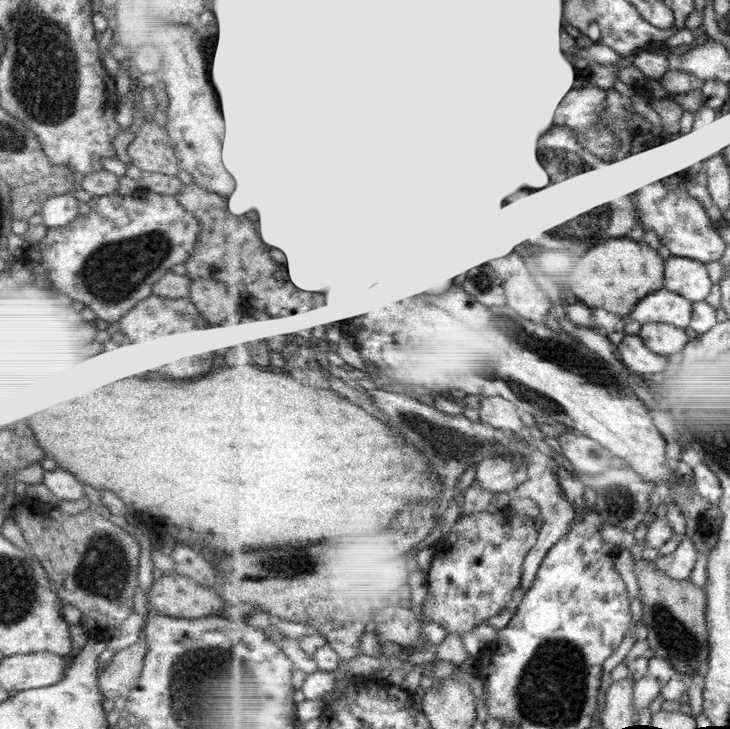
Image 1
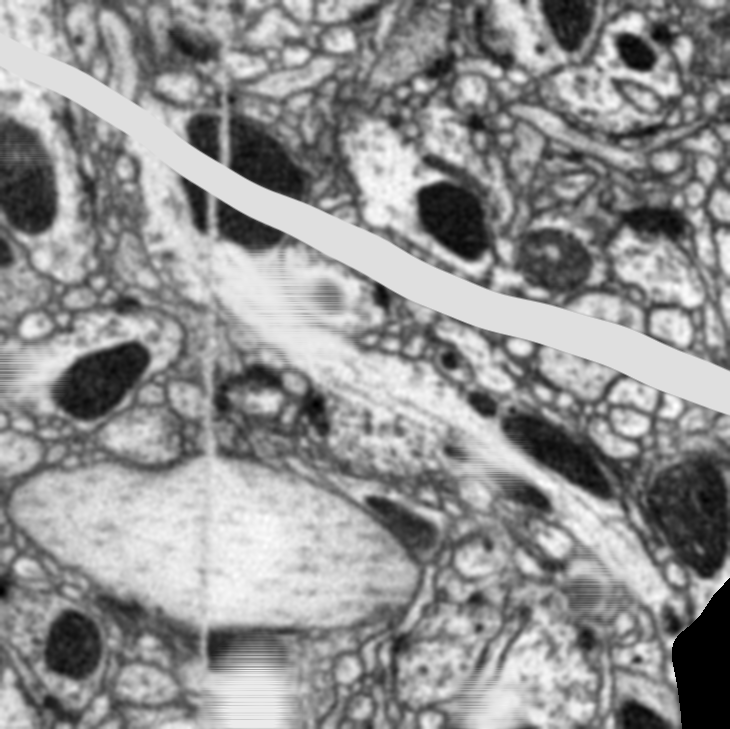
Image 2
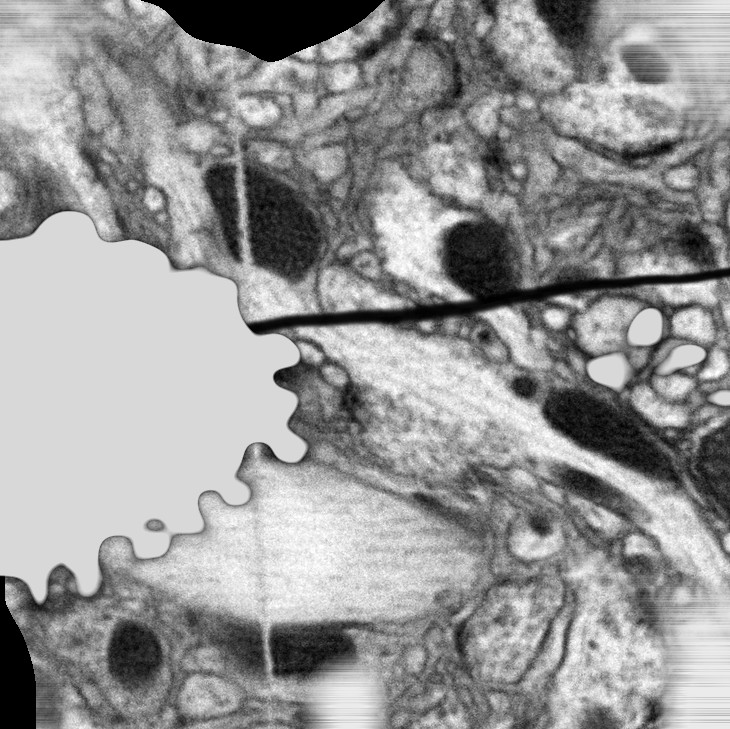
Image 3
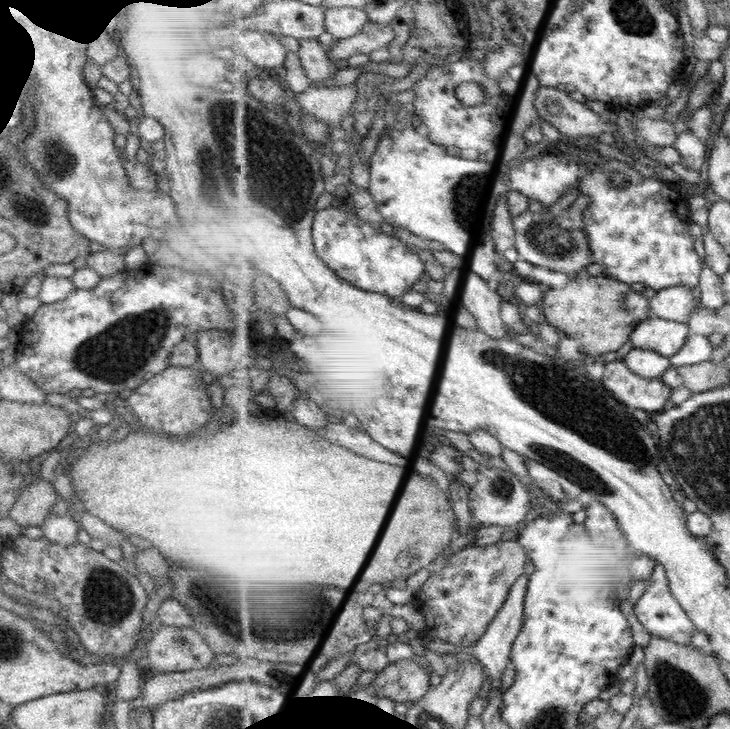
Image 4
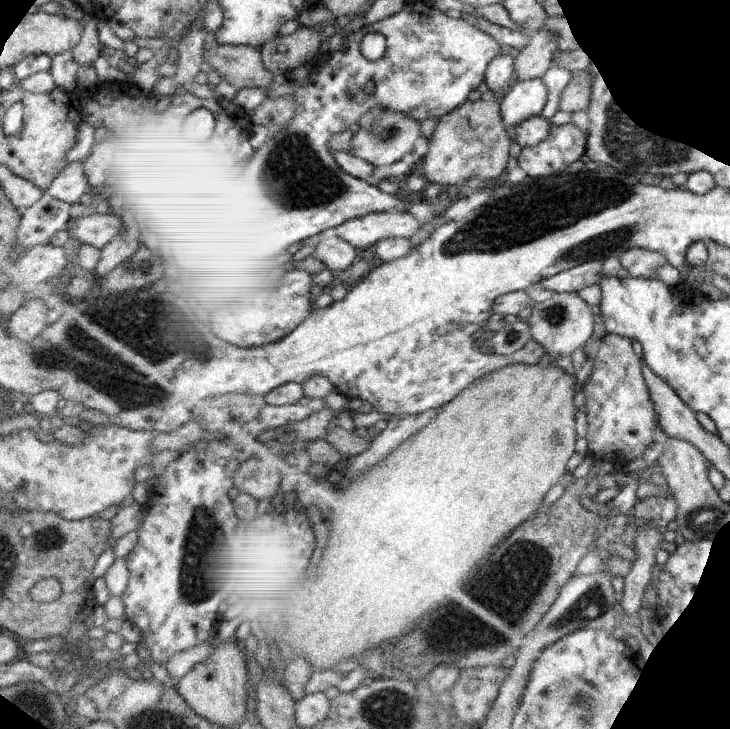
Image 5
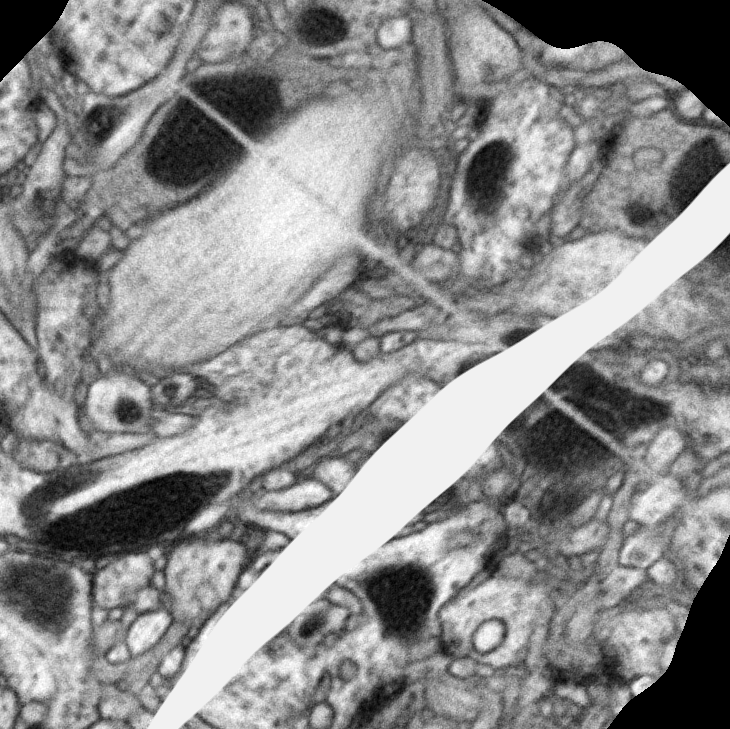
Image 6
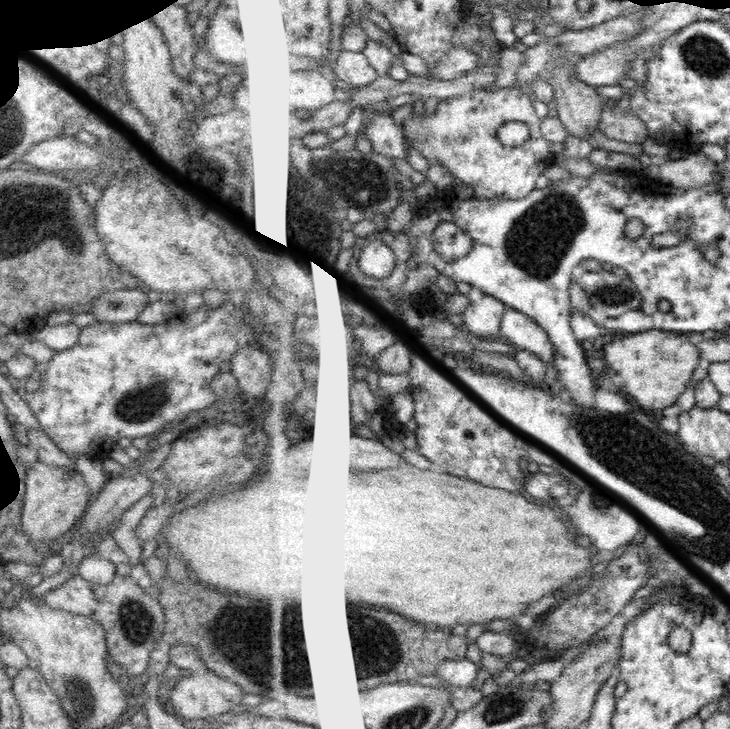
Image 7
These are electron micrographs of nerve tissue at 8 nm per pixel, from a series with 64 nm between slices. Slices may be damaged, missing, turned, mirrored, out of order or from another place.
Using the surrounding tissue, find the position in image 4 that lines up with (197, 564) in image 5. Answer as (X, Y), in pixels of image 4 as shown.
(110, 348)

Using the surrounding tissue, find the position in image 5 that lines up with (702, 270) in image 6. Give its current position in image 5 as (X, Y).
(16, 512)

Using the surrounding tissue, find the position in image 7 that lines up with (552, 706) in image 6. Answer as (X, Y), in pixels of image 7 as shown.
(526, 34)

